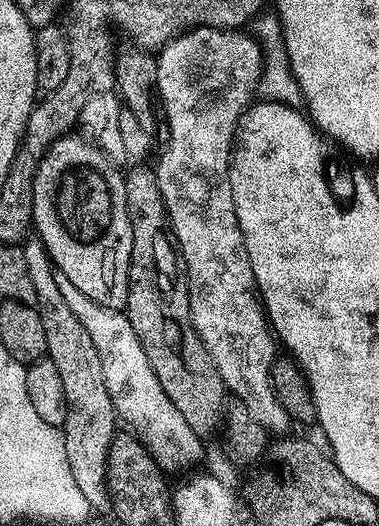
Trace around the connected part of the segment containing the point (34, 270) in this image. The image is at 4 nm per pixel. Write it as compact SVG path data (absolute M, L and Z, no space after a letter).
M31 239L22 245L23 257L27 263L29 278L33 278L33 304L38 309L44 326L47 343L45 356L53 362L53 366L57 366L57 374L61 377L63 402L67 410L61 431L65 442L65 454L69 458L69 470L73 470L77 486L81 486L81 492L92 506L106 505L109 500L107 451L117 431L115 407L109 398L109 390L105 390L105 374L101 374L101 358L97 358L93 338L89 338L77 314L69 310L69 302L65 302L61 289L57 287L57 272L42 240Z

